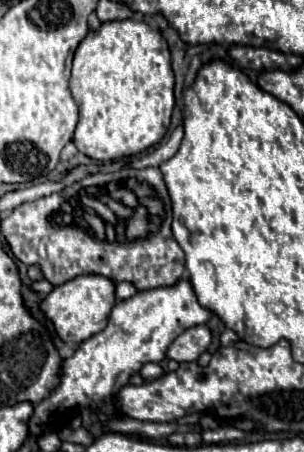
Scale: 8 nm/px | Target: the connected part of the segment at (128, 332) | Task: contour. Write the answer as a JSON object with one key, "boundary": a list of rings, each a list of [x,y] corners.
{"boundary":[[[180,279],[176,285],[158,287],[158,289],[144,289],[138,291],[134,297],[120,301],[114,305],[108,327],[90,339],[86,339],[80,349],[70,357],[64,359],[60,369],[60,385],[34,407],[34,415],[28,423],[30,433],[38,435],[44,433],[42,421],[62,421],[62,405],[94,405],[102,407],[108,415],[116,413],[112,399],[118,389],[122,389],[132,373],[144,363],[160,363],[166,357],[170,343],[186,329],[206,323],[210,319],[210,311],[202,307],[194,295],[194,289],[188,279]]]}

